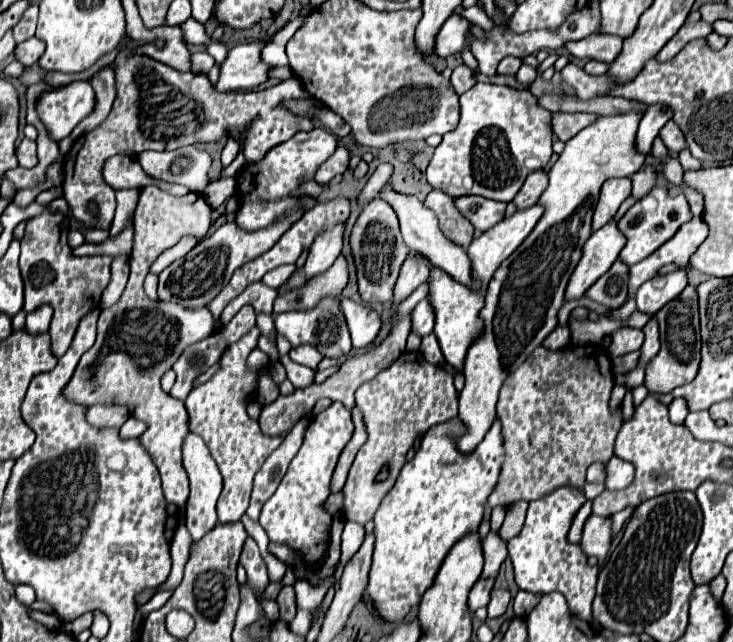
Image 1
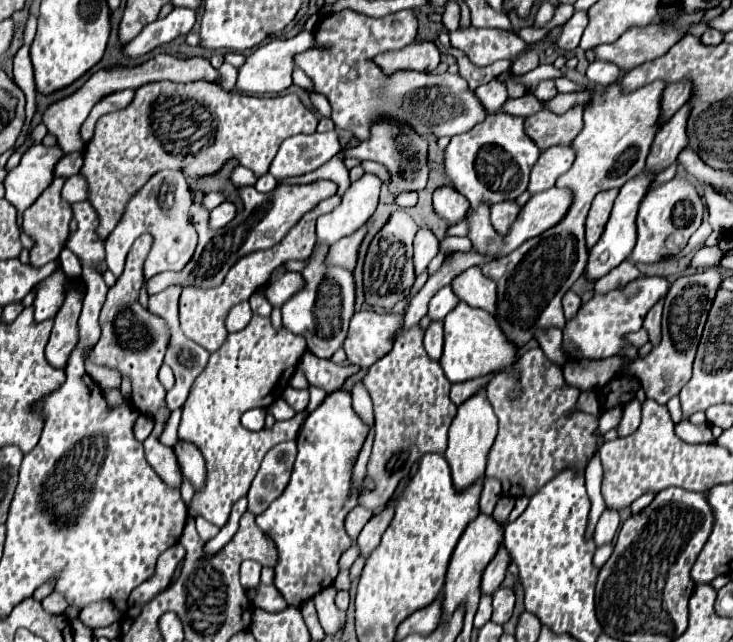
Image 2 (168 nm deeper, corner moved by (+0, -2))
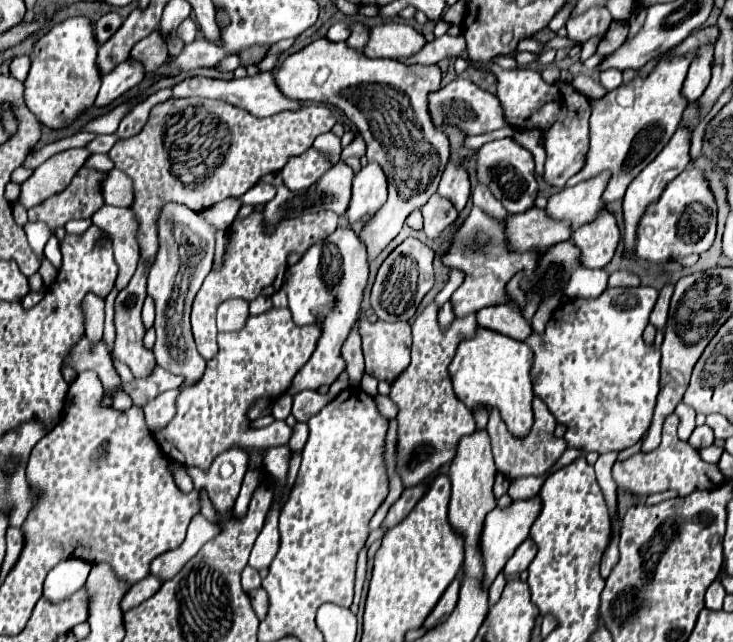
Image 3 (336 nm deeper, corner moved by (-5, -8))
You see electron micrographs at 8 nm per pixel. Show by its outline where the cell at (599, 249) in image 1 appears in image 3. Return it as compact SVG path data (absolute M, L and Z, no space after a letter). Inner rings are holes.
M677 129L677 133L667 143L667 147L627 187L627 193L623 197L623 243L625 243L625 255L627 257L633 255L635 241L637 241L637 229L639 229L641 217L645 215L647 207L651 203L657 203L663 189L667 187L667 183L689 165L689 139L691 137L689 137L689 133L685 129Z

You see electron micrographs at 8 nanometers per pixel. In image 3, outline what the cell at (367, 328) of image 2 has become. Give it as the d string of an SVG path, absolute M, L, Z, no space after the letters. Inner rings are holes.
M359 319L363 339L365 371L379 381L393 381L407 365L411 351L411 325L407 321L367 321Z

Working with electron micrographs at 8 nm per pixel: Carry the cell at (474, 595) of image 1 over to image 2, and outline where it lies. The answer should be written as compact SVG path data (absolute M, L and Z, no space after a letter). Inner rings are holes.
M502 547L496 553L496 557L490 561L490 565L486 567L486 571L482 575L482 593L490 595L500 587L500 583L504 581L504 575L506 575L506 569L508 569L510 561L512 561L512 557L510 557L508 549Z

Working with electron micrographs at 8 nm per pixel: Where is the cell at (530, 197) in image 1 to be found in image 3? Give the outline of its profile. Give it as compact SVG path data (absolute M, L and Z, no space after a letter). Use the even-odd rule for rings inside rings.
M495 67L497 73L497 97L503 103L503 109L507 113L507 119L517 129L539 129L543 133L547 161L545 161L545 173L543 179L551 187L563 189L567 179L573 177L579 167L583 167L587 149L589 149L589 99L581 95L577 89L573 89L571 83L557 81L555 85L547 85L541 79L541 73L537 69L521 67L515 71L505 71Z

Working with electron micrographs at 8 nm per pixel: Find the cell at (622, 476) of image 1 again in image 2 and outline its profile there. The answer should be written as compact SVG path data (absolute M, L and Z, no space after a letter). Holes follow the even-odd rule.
M594 455L594 459L590 459L590 463L586 465L586 489L588 489L588 495L590 501L592 501L592 511L590 511L588 527L586 528L586 537L591 538L594 533L598 517L602 515L606 508L605 501L601 493L602 486L602 465L600 465L600 457Z

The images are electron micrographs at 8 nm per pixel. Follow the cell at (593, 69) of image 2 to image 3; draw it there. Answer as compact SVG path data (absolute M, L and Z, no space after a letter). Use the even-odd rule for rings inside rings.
M605 69L599 73L599 83L607 89L607 91L613 91L617 89L623 81L621 81L621 71L619 69Z

